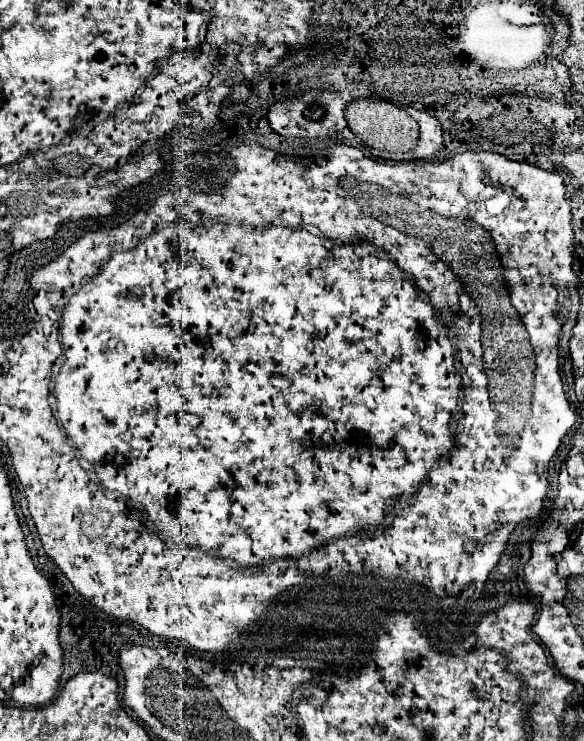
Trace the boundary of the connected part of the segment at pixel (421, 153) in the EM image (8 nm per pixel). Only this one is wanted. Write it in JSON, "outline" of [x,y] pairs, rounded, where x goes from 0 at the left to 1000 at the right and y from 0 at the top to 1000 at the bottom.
{"outline":[[[697,144],[697,152],[707,155],[707,161],[717,166],[721,185],[714,190],[714,198],[707,204],[700,204],[700,206],[683,209],[683,215],[738,215],[759,198],[752,163],[741,155],[728,152],[728,150],[714,150],[711,144]]]}

